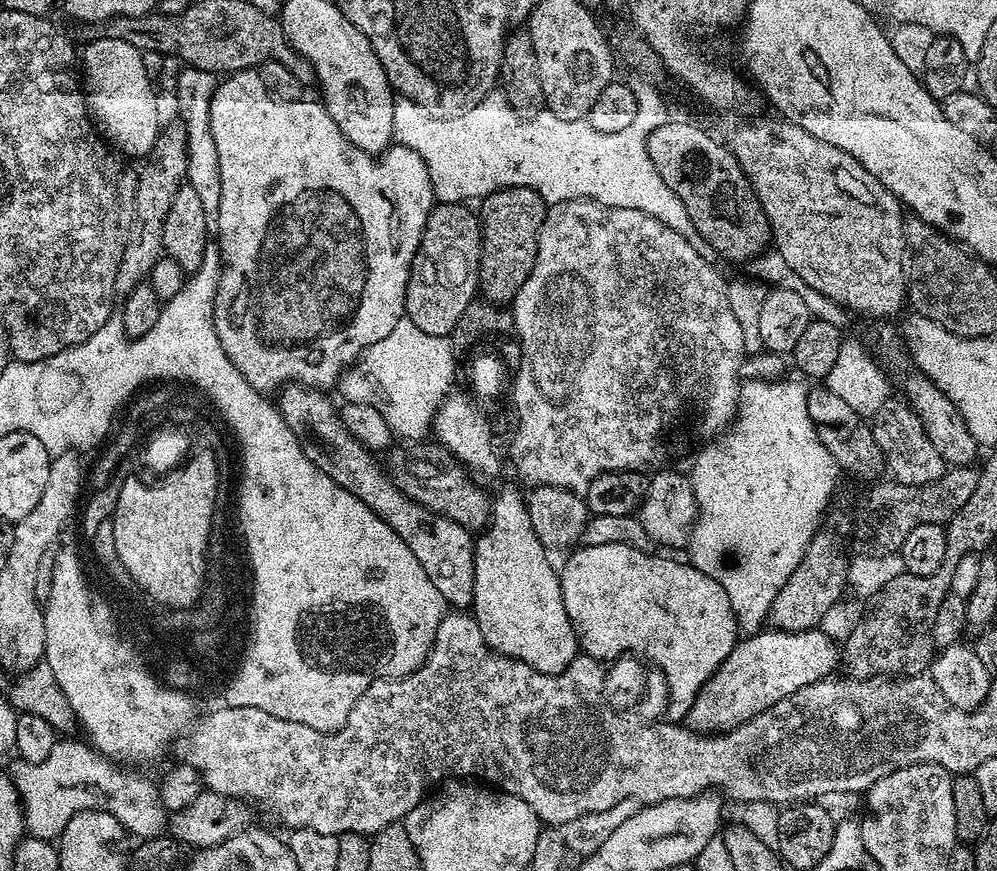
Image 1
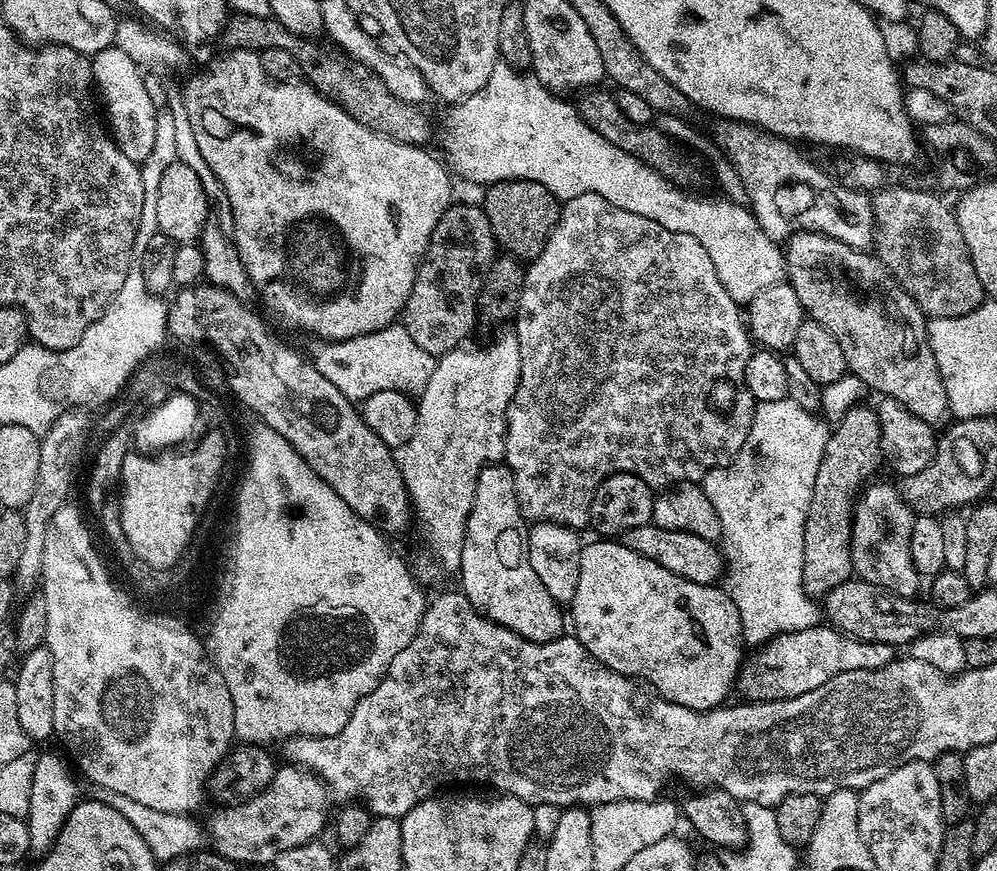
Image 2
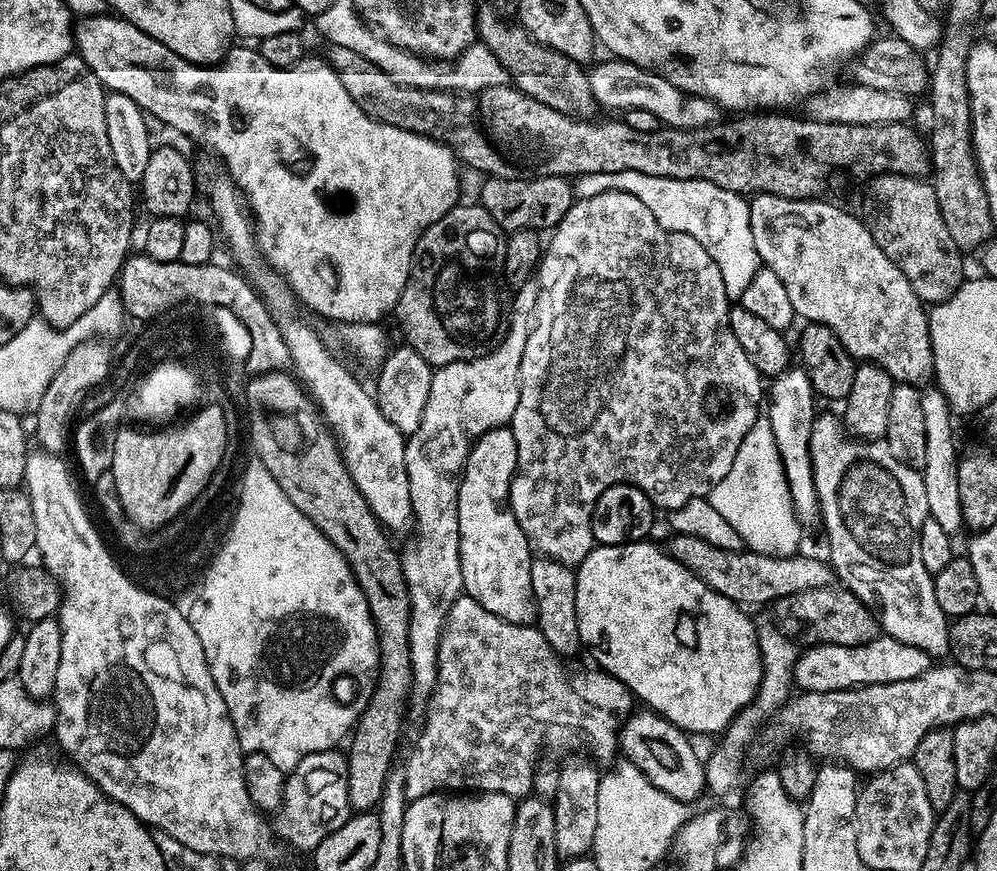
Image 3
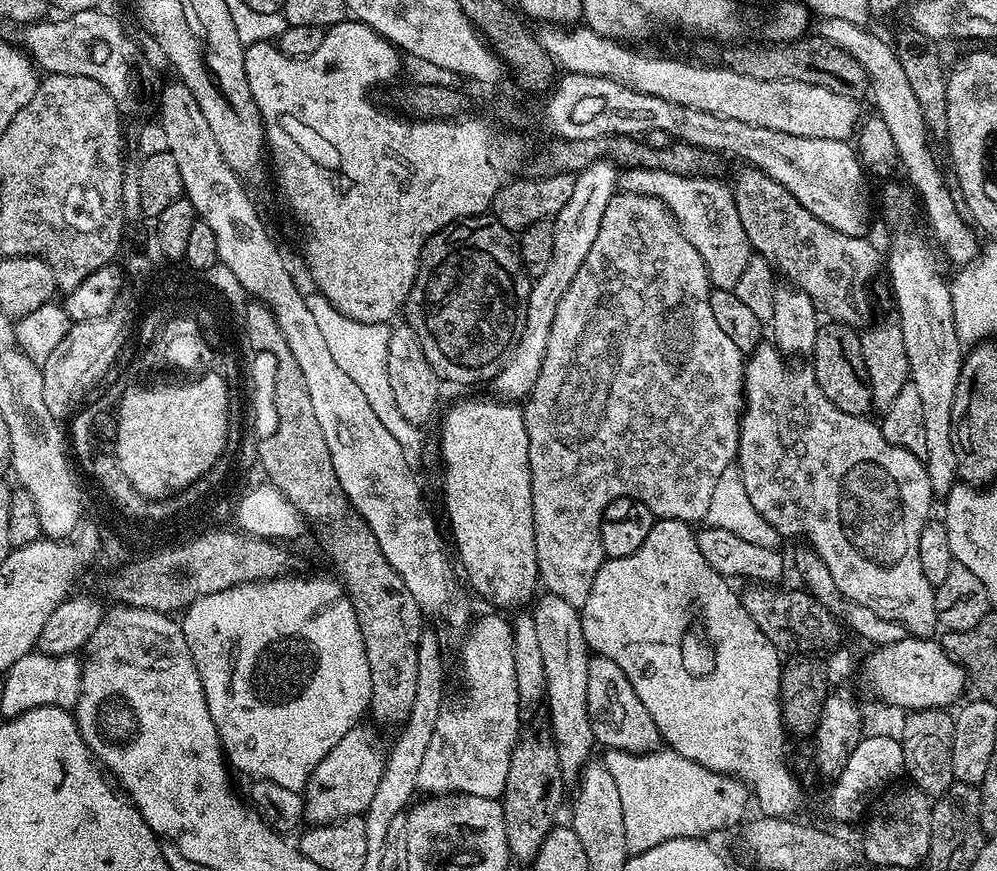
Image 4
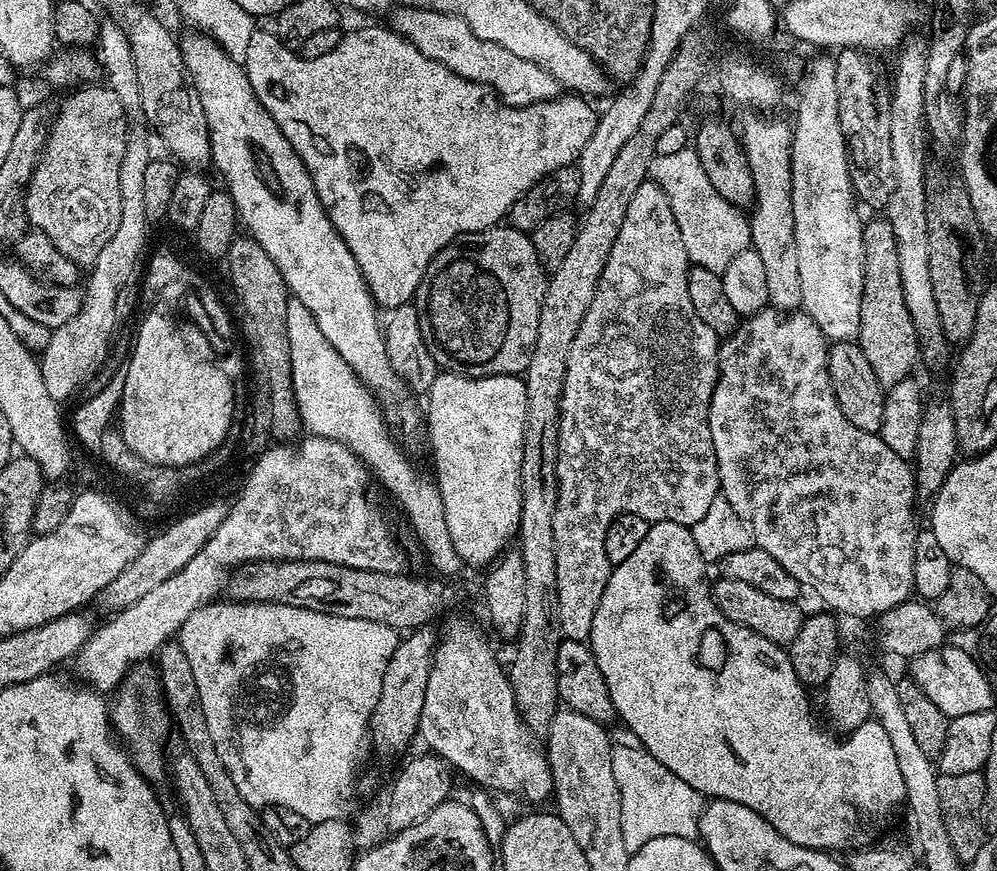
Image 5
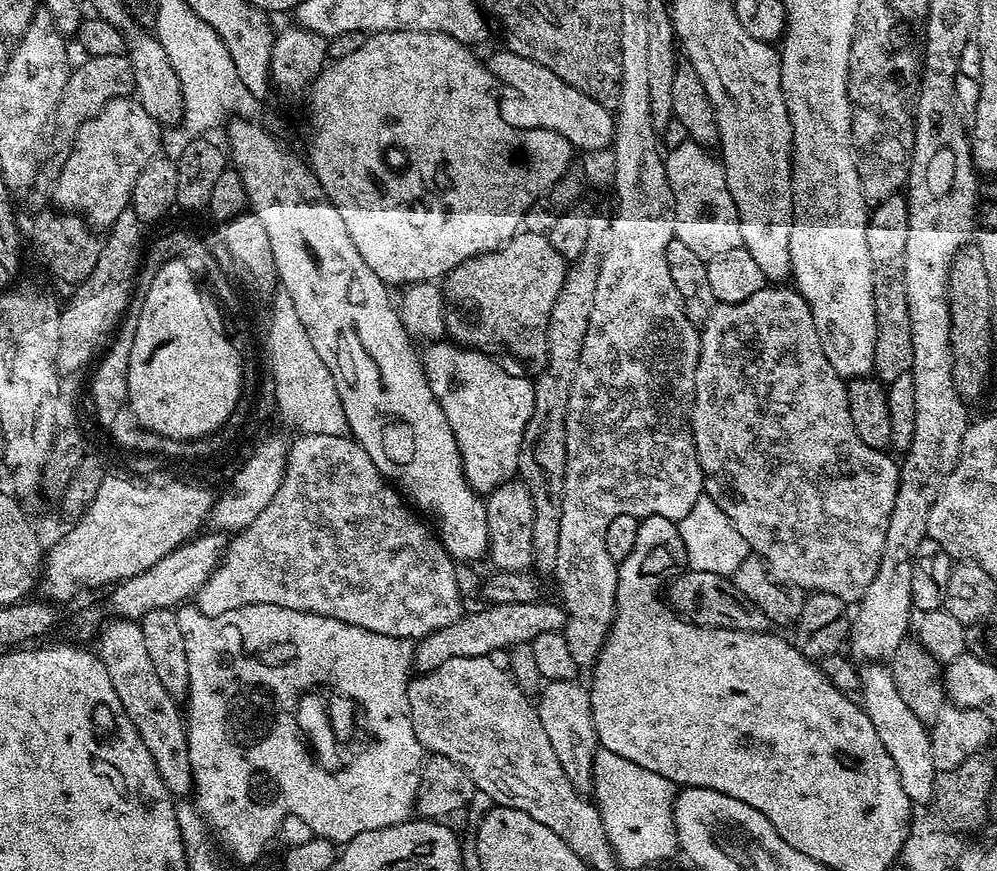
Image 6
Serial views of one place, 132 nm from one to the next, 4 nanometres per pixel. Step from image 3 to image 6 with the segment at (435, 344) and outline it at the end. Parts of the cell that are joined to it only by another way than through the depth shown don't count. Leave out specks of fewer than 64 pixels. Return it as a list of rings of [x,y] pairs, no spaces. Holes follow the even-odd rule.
[[[527,230],[517,232],[498,250],[471,256],[466,262],[454,266],[454,270],[450,270],[442,280],[444,303],[450,313],[450,328],[452,324],[451,339],[457,345],[489,354],[495,353],[495,348],[505,348],[510,355],[529,360],[533,369],[543,368],[548,361],[550,310],[554,310],[554,302],[562,290],[568,266],[569,261],[558,254],[554,246],[550,246],[545,233]]]

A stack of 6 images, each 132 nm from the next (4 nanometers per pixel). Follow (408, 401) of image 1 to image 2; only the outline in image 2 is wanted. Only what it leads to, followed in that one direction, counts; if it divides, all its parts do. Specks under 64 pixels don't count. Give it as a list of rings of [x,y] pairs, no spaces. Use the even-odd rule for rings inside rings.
[[[400,322],[390,323],[382,330],[367,332],[349,340],[330,340],[313,344],[316,345],[313,346],[311,355],[332,356],[331,371],[340,372],[340,387],[350,390],[351,395],[356,398],[378,394],[378,390],[418,394],[426,386],[426,382],[430,382],[430,374],[437,361],[437,357],[422,350],[422,346],[418,346],[414,338],[408,336],[408,331]]]

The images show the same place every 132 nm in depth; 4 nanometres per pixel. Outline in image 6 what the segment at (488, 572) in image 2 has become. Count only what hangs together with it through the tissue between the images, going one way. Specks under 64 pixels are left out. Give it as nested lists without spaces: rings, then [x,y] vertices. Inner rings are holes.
[[[444,338],[429,343],[425,348],[428,349],[423,349],[422,359],[426,382],[430,382],[430,390],[434,390],[434,398],[438,398],[442,414],[446,414],[446,420],[450,422],[450,430],[454,430],[464,476],[475,492],[493,492],[517,475],[526,422],[530,422],[530,414],[534,414],[536,385],[531,379],[527,380],[524,376],[515,376],[514,373],[507,372],[498,361],[492,360],[496,358],[475,348],[457,346]]]

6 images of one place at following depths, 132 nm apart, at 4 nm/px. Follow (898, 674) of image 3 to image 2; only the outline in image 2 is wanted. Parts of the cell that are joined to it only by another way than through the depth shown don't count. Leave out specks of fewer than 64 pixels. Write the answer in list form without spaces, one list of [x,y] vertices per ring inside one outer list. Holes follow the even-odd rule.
[[[817,626],[798,630],[790,634],[775,636],[768,644],[747,657],[739,665],[738,692],[745,701],[785,700],[798,698],[798,694],[810,694],[810,690],[818,690],[830,682],[838,674],[846,674],[850,670],[878,670],[886,666],[894,658],[891,644],[882,642],[866,642],[847,636],[831,626]]]

